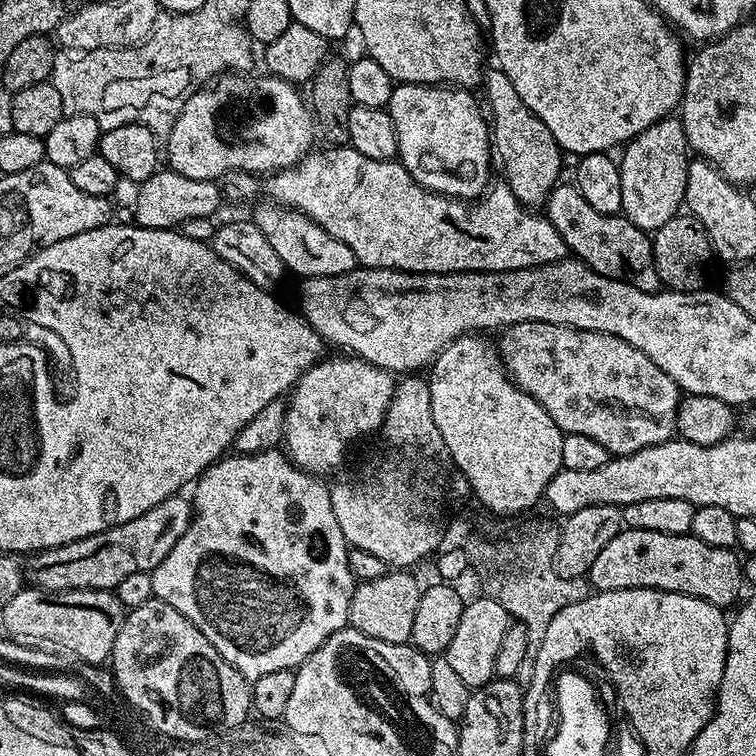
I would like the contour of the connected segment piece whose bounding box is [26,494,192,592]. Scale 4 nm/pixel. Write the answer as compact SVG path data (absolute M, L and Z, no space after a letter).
M180 494L171 496L158 502L158 506L146 510L146 514L130 518L130 522L122 522L98 534L90 534L81 540L35 553L26 564L27 583L51 592L65 592L75 588L115 590L122 578L130 574L152 573L162 558L170 554L174 542L186 534L188 523L192 521L192 505L182 497Z

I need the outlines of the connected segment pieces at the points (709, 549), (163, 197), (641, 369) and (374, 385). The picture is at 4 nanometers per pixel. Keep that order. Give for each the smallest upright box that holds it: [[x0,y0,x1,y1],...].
[[586,527,742,609],[132,170,222,229],[498,322,680,457],[283,354,397,474]]

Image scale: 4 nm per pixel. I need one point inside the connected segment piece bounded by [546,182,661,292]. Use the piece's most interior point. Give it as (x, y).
(611, 245)

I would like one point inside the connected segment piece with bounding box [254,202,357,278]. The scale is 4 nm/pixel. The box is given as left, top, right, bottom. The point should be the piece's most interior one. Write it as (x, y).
(305, 248)

